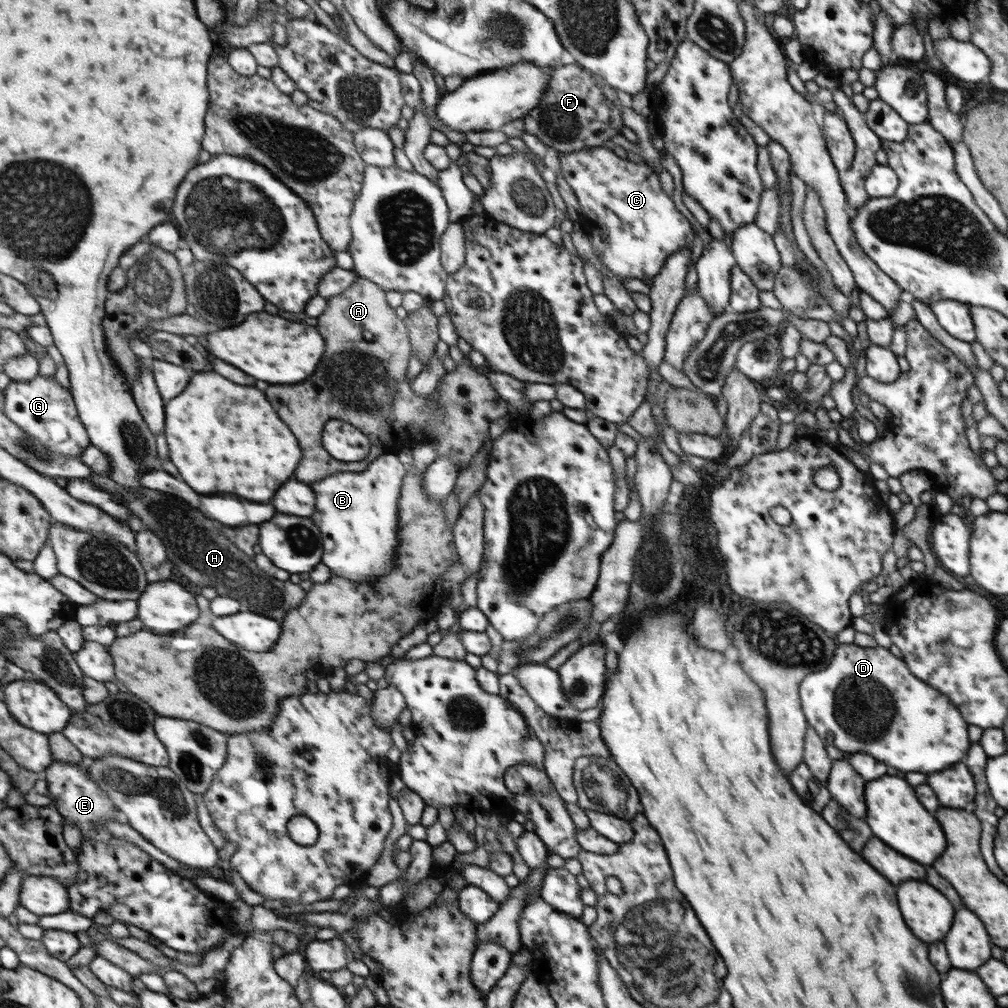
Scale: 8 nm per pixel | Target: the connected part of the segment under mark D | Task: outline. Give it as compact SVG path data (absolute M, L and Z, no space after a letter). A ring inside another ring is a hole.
M854 643L837 644L827 667L801 679L798 697L808 726L825 745L831 744L843 754L869 752L869 756L877 756L877 760L901 772L939 772L959 762L969 748L967 724L956 705L944 693L913 676L902 659L877 645L862 648Z

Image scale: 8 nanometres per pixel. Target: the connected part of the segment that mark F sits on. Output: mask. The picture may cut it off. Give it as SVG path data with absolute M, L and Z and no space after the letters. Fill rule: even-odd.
M575 64L552 70L544 98L522 121L524 132L533 134L560 155L575 151L586 152L589 147L601 147L603 142L618 134L623 125L619 110L601 95L591 74Z

